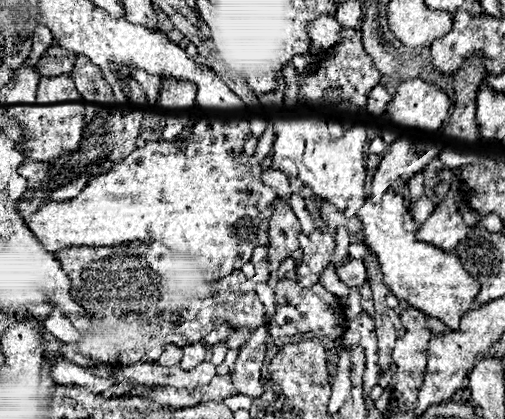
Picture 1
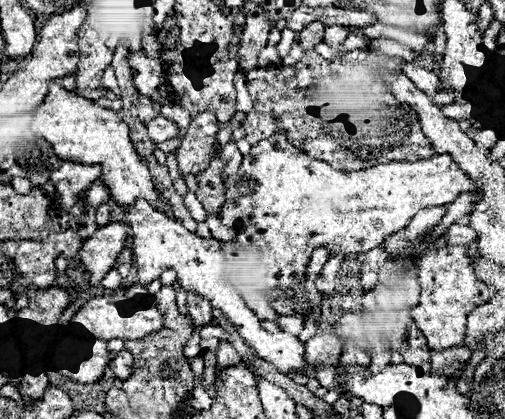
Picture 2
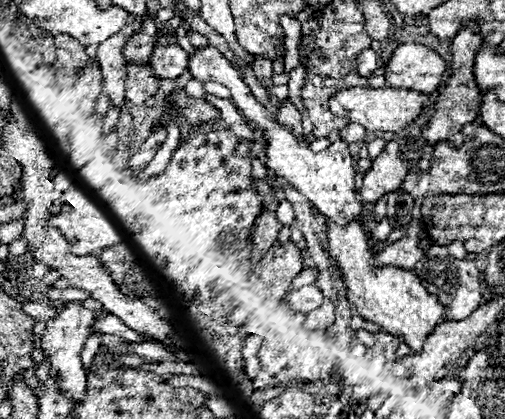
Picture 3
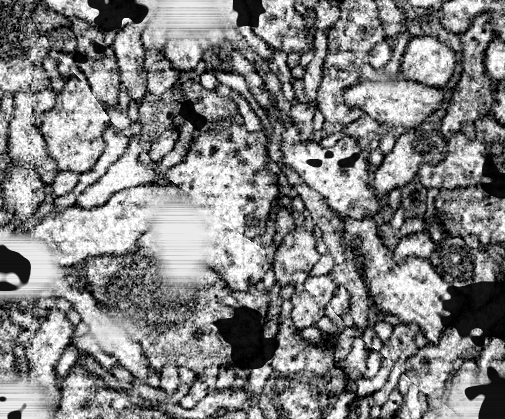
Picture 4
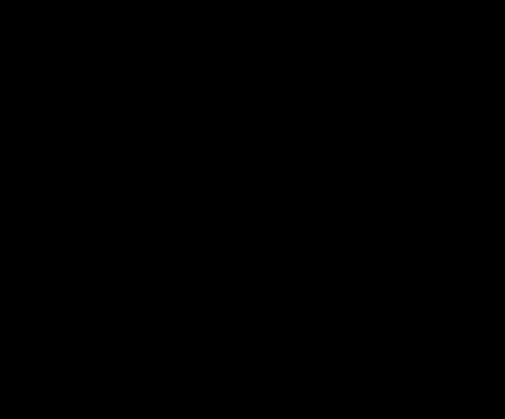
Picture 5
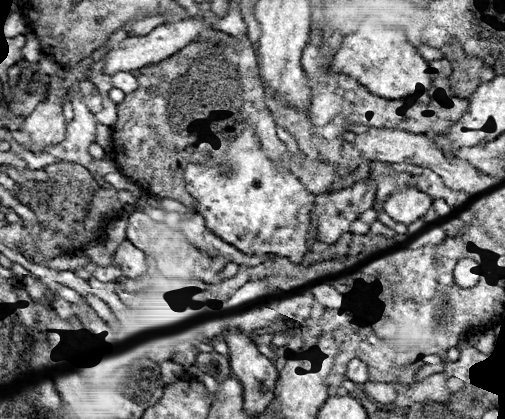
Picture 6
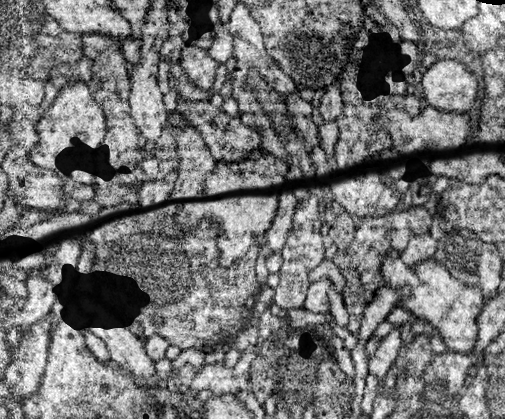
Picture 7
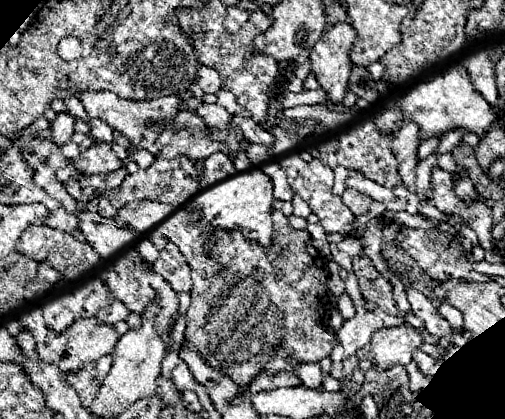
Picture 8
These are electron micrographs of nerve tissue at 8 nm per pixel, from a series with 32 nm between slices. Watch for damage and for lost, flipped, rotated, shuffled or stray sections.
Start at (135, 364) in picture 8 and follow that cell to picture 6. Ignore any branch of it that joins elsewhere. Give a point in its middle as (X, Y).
(284, 15)

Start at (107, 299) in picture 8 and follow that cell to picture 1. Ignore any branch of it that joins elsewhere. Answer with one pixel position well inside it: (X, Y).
(52, 117)

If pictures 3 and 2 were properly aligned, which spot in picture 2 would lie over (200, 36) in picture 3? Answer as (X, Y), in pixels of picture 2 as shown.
(292, 378)

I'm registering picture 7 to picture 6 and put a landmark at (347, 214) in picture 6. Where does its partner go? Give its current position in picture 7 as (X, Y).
(224, 123)

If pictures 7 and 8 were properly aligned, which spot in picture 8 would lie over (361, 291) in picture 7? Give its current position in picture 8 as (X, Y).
(381, 164)

